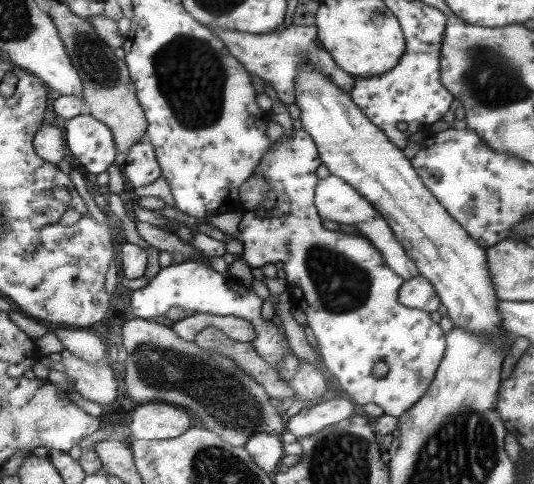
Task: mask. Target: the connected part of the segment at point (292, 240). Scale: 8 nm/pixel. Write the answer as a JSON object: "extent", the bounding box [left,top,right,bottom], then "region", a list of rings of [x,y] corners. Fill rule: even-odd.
{"extent":[238,127,444,419],"region":[[[292,127],[290,135],[282,135],[276,143],[272,143],[272,149],[256,171],[256,175],[268,183],[268,193],[260,205],[246,211],[240,223],[238,239],[244,245],[242,259],[252,269],[284,263],[284,271],[288,275],[286,291],[294,295],[304,323],[312,329],[326,371],[334,381],[338,381],[340,389],[346,391],[354,405],[374,403],[382,409],[384,415],[398,419],[410,411],[430,389],[432,379],[436,377],[434,371],[438,371],[438,363],[444,361],[444,333],[436,323],[432,323],[428,311],[410,309],[398,301],[404,279],[384,263],[384,257],[368,239],[324,229],[316,207],[316,191],[320,183],[318,169],[322,165],[324,159],[320,157],[316,141],[304,129]],[[378,361],[388,365],[388,375],[380,379],[372,377],[372,365]]]}

